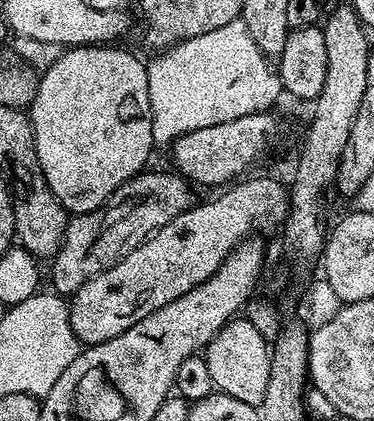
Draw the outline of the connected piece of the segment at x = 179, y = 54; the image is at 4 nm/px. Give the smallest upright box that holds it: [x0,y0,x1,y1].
[147,18,282,131]

